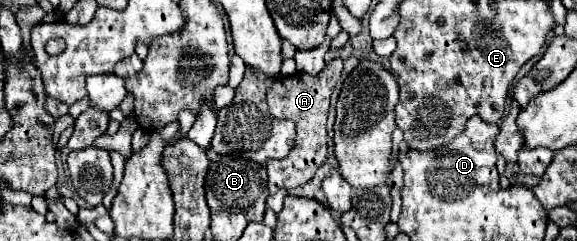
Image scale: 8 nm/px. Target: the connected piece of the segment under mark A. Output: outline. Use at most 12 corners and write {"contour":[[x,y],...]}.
{"contour":[[343,72],[279,76],[275,118],[297,126],[291,154],[267,162],[269,194],[303,186],[327,158],[329,96]]}

